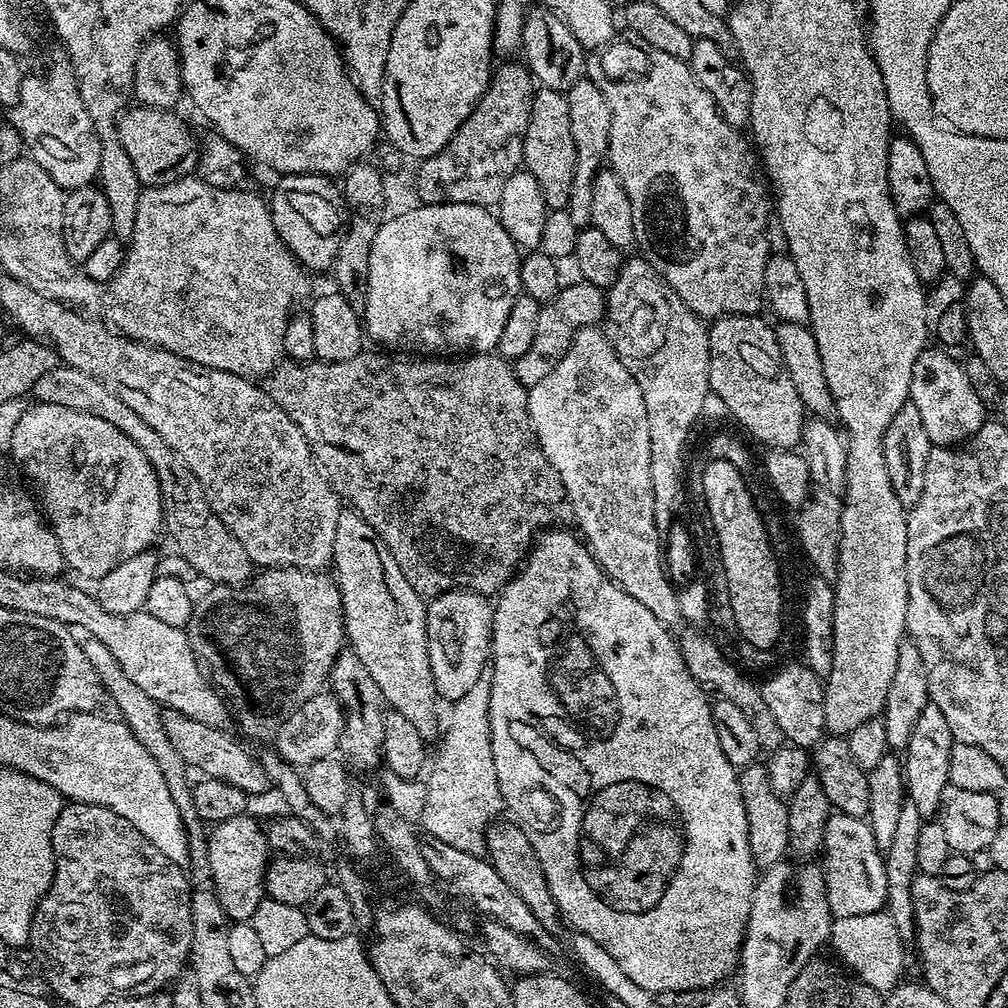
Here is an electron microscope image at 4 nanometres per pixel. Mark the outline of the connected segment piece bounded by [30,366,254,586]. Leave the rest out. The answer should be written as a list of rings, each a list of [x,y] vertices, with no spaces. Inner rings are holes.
[[[59,366],[34,384],[30,396],[35,403],[66,406],[66,410],[94,414],[94,418],[102,418],[102,422],[118,426],[118,430],[122,430],[122,434],[126,434],[126,438],[130,438],[154,466],[160,482],[160,493],[164,496],[163,527],[172,535],[172,540],[176,543],[177,550],[184,555],[185,562],[198,575],[205,576],[216,584],[244,586],[253,579],[252,559],[246,554],[246,550],[242,550],[242,542],[234,538],[222,518],[214,514],[202,490],[202,482],[198,482],[186,462],[182,462],[182,458],[178,458],[178,454],[174,454],[174,450],[170,450],[170,446],[162,442],[158,430],[146,426],[146,422],[142,422],[142,418],[138,418],[138,414],[134,414],[134,410],[130,410],[130,406],[126,406],[126,402],[122,402],[118,394],[114,394],[114,390],[102,386],[102,382],[98,382],[98,378],[90,378],[90,374],[82,374],[82,370]]]

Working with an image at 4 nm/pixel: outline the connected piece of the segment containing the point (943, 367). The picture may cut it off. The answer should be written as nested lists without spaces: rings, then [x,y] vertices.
[[[936,346],[925,347],[924,352],[914,362],[912,381],[908,391],[910,403],[918,406],[918,414],[922,417],[922,431],[927,443],[932,446],[959,446],[969,440],[978,429],[986,423],[986,405],[980,401],[974,386],[970,386],[970,378],[966,378],[964,364],[956,361],[955,355]]]

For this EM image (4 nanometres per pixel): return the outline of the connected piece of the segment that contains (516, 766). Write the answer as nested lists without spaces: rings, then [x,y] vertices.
[[[546,530],[541,533],[538,542],[533,543],[522,567],[508,581],[503,592],[499,593],[494,604],[493,628],[492,628],[492,655],[490,661],[491,687],[488,691],[488,718],[490,726],[490,742],[493,748],[494,770],[496,771],[497,785],[500,788],[503,807],[514,817],[515,823],[519,824],[521,830],[530,838],[534,846],[534,854],[538,854],[538,862],[546,874],[546,882],[550,886],[550,894],[554,894],[554,902],[560,908],[560,915],[565,921],[573,924],[572,928],[577,932],[589,935],[598,942],[602,949],[609,952],[615,962],[622,966],[623,973],[636,982],[643,989],[655,994],[669,992],[690,992],[693,988],[702,988],[715,985],[725,979],[724,972],[735,973],[740,962],[740,947],[744,944],[744,931],[748,925],[748,915],[752,909],[754,893],[756,888],[756,875],[758,869],[752,861],[750,854],[750,842],[748,841],[748,823],[744,803],[740,797],[740,781],[738,770],[722,754],[722,746],[718,746],[718,734],[714,730],[712,721],[712,705],[709,697],[700,696],[702,685],[690,674],[686,662],[678,655],[678,644],[671,636],[669,629],[658,618],[650,614],[642,606],[642,602],[631,599],[625,588],[620,587],[607,572],[601,568],[592,554],[592,549],[575,531],[560,532],[564,530]]]

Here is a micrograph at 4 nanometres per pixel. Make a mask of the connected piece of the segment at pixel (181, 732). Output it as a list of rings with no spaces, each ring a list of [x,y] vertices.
[[[171,710],[165,711],[163,717],[166,737],[170,738],[171,745],[178,750],[189,769],[196,771],[197,768],[205,777],[238,786],[252,798],[256,798],[259,792],[269,791],[268,775],[264,773],[259,759],[251,756],[238,741],[231,740],[227,731],[200,724]]]

